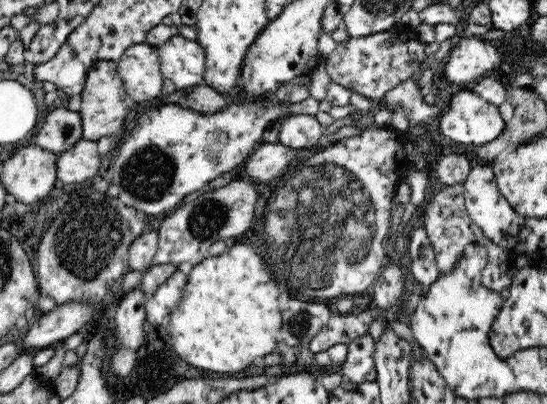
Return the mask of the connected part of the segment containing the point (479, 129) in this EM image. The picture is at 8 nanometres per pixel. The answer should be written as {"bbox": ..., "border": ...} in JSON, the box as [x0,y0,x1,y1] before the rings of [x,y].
{"bbox":[439,87,505,147],"border":[[[465,87],[451,97],[449,107],[439,117],[439,130],[443,136],[457,143],[470,143],[477,147],[493,141],[505,129],[505,124],[496,105],[491,105],[473,89]]]}

